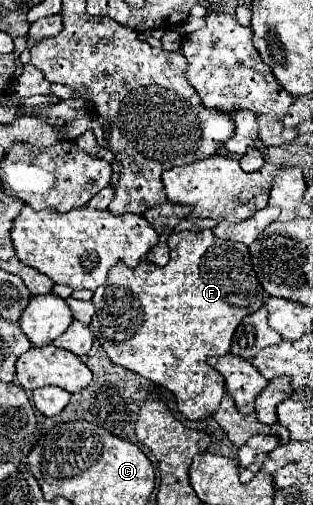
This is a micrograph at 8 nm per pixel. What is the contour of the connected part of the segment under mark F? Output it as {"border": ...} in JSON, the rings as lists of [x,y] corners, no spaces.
{"border":[[[211,230],[175,232],[169,236],[169,250],[171,260],[167,266],[141,260],[139,266],[129,268],[127,264],[117,262],[117,266],[109,270],[107,282],[95,290],[95,314],[89,328],[103,342],[101,348],[107,352],[111,362],[165,386],[177,394],[179,410],[187,418],[199,420],[213,414],[225,394],[225,380],[207,364],[207,358],[225,356],[229,352],[235,328],[247,314],[261,308],[265,292],[253,272],[249,248],[239,242],[217,238]]]}

